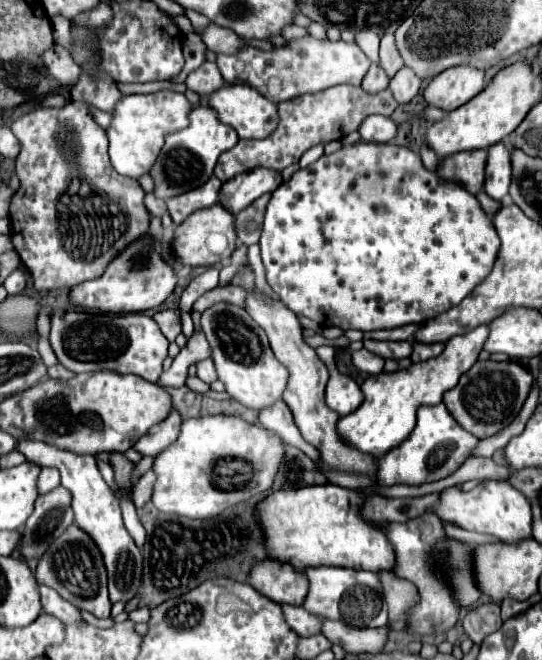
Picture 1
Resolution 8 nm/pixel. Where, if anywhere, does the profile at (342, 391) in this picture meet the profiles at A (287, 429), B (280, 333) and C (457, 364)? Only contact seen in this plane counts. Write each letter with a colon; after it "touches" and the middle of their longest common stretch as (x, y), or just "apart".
A: apart
B: touches (326, 383)
C: touches (360, 403)

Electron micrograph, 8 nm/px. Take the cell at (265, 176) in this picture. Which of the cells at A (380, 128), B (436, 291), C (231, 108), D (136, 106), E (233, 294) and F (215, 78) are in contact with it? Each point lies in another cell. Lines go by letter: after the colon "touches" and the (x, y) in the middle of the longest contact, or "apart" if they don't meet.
A: apart
B: touches (276, 187)
C: apart
D: apart
E: apart
F: apart

